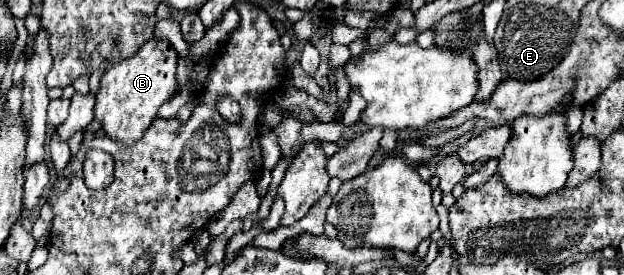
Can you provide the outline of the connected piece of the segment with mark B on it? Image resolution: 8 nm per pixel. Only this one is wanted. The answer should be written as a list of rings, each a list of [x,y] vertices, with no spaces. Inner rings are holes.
[[[147,40],[131,58],[111,66],[101,76],[101,88],[95,102],[95,118],[103,122],[109,138],[123,144],[137,142],[151,126],[163,102],[177,92],[177,52],[169,40]]]

